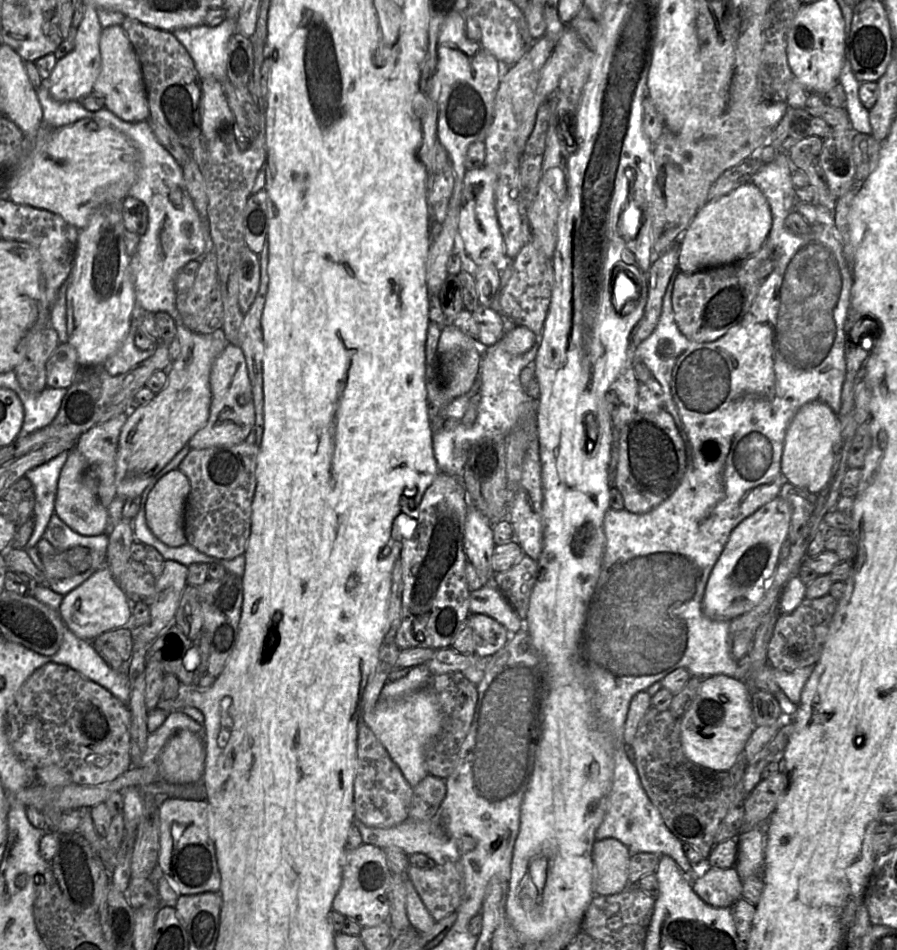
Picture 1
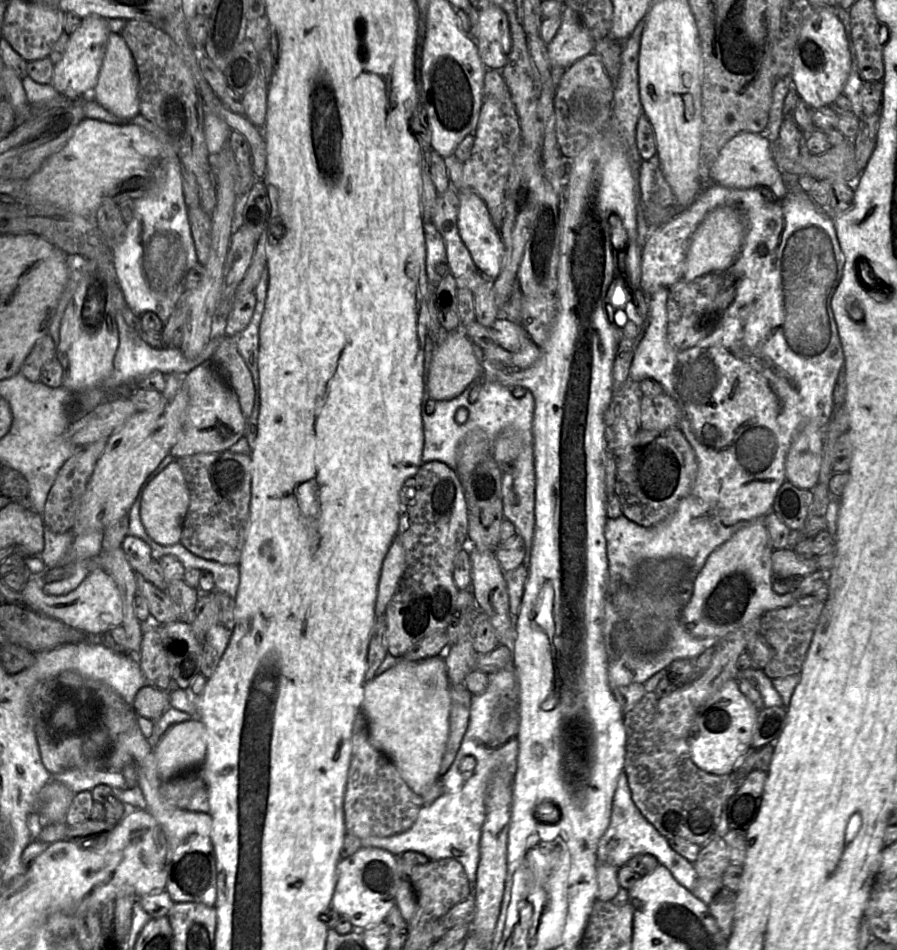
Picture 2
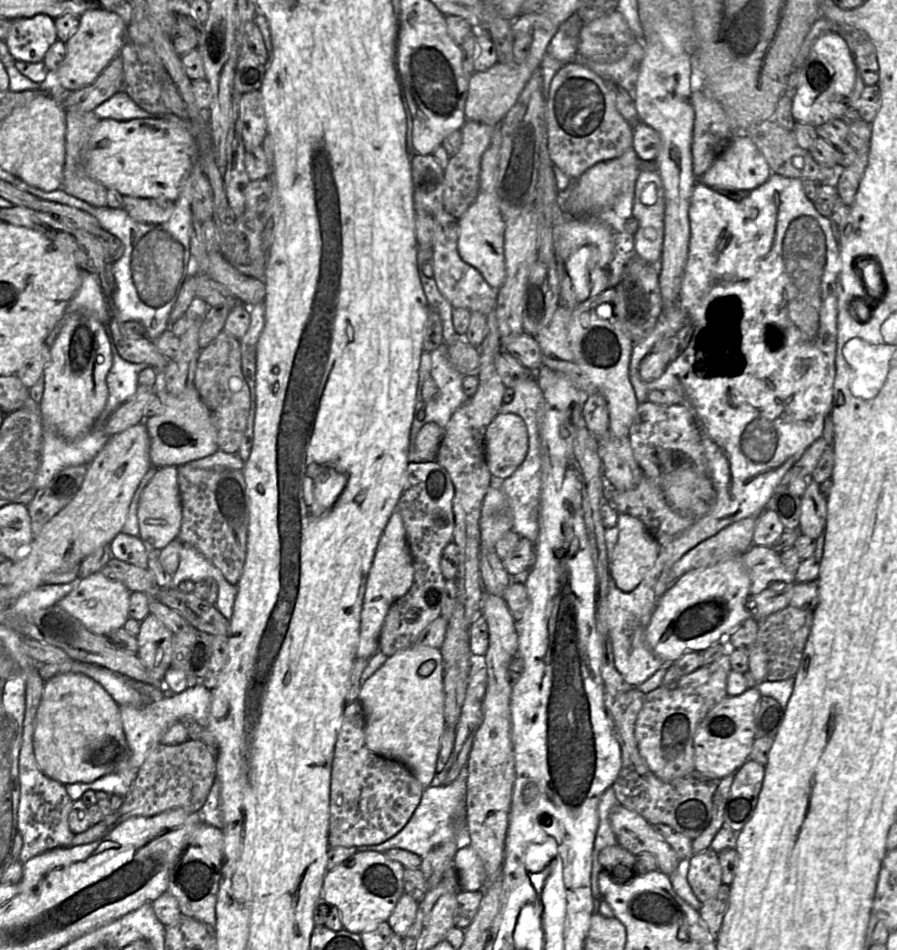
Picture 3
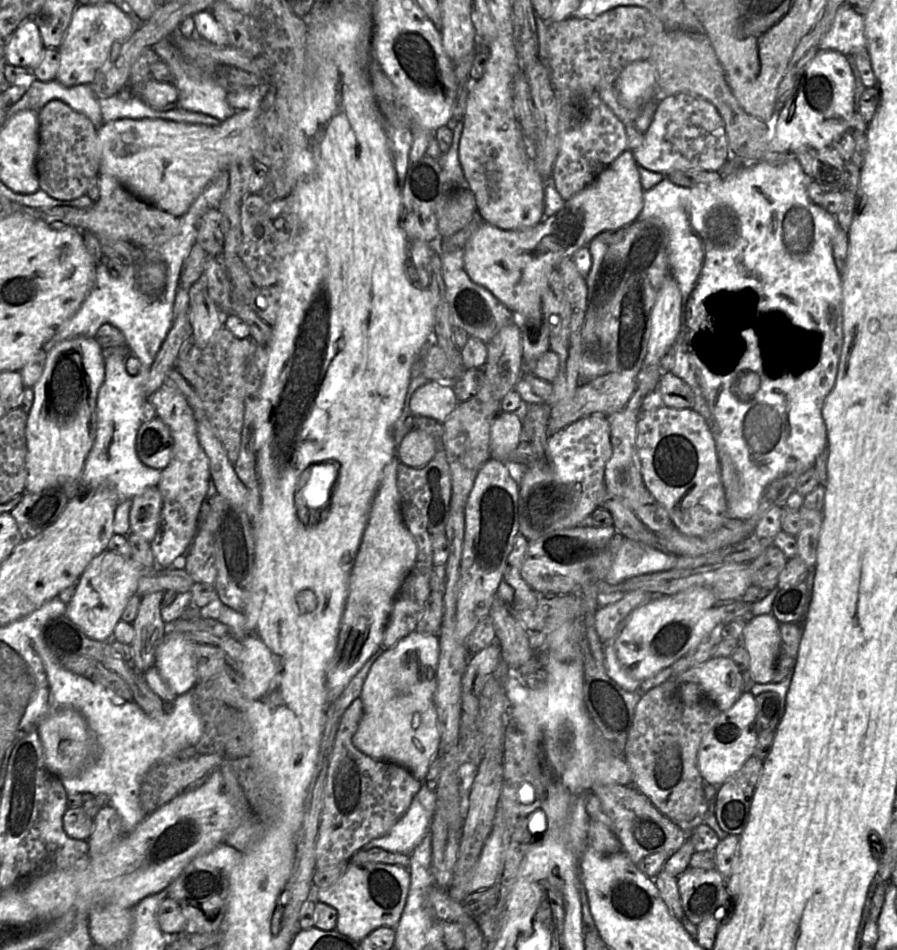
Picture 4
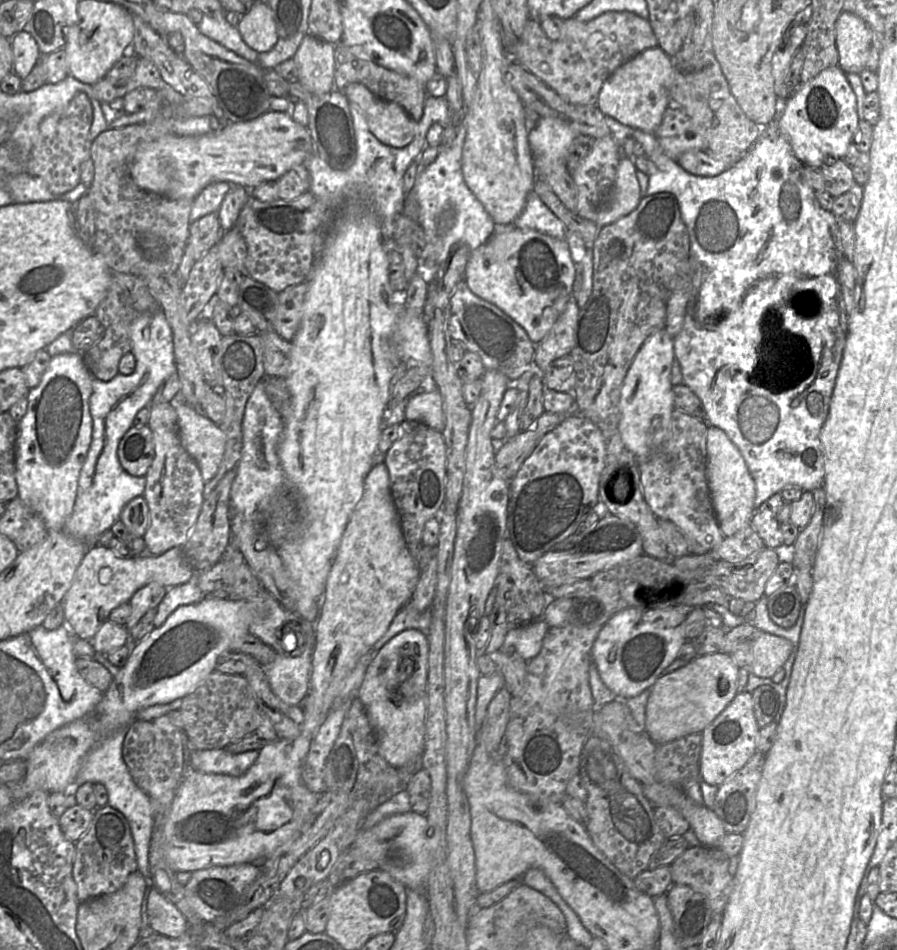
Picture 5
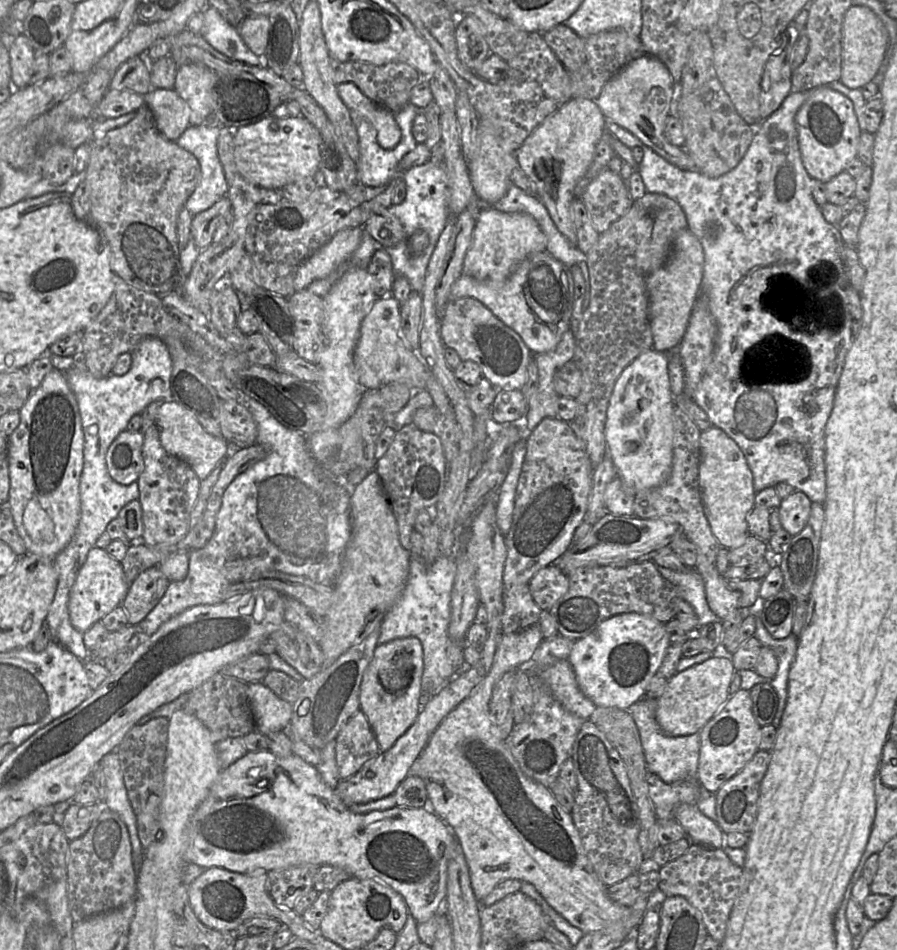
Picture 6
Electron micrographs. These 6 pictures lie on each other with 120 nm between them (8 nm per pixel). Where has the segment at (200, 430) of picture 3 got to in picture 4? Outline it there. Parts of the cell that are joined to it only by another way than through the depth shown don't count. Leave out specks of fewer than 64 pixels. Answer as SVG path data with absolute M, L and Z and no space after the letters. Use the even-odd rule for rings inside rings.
M157 416L138 429L136 453L140 461L155 469L164 469L170 462L173 439L169 427Z

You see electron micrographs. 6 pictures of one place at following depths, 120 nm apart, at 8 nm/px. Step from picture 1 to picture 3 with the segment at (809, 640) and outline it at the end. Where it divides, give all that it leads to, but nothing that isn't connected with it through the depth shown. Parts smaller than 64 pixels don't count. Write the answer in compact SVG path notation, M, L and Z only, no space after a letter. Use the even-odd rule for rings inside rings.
M788 605L757 622L758 640L767 653L766 681L780 681L795 676L802 660L812 621L813 611Z

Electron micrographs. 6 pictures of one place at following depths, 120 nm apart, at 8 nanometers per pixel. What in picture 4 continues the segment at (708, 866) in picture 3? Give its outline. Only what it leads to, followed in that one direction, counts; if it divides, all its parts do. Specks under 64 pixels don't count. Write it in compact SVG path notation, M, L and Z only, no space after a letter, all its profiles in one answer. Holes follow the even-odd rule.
M687 868L678 878L681 904L695 925L726 905L726 880L717 869Z

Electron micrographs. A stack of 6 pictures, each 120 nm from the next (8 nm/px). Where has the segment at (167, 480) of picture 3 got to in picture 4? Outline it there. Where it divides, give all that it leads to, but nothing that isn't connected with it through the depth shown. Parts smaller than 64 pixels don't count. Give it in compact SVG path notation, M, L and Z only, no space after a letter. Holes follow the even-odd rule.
M156 486L134 497L129 514L130 532L151 543L161 523L162 504L162 496Z

